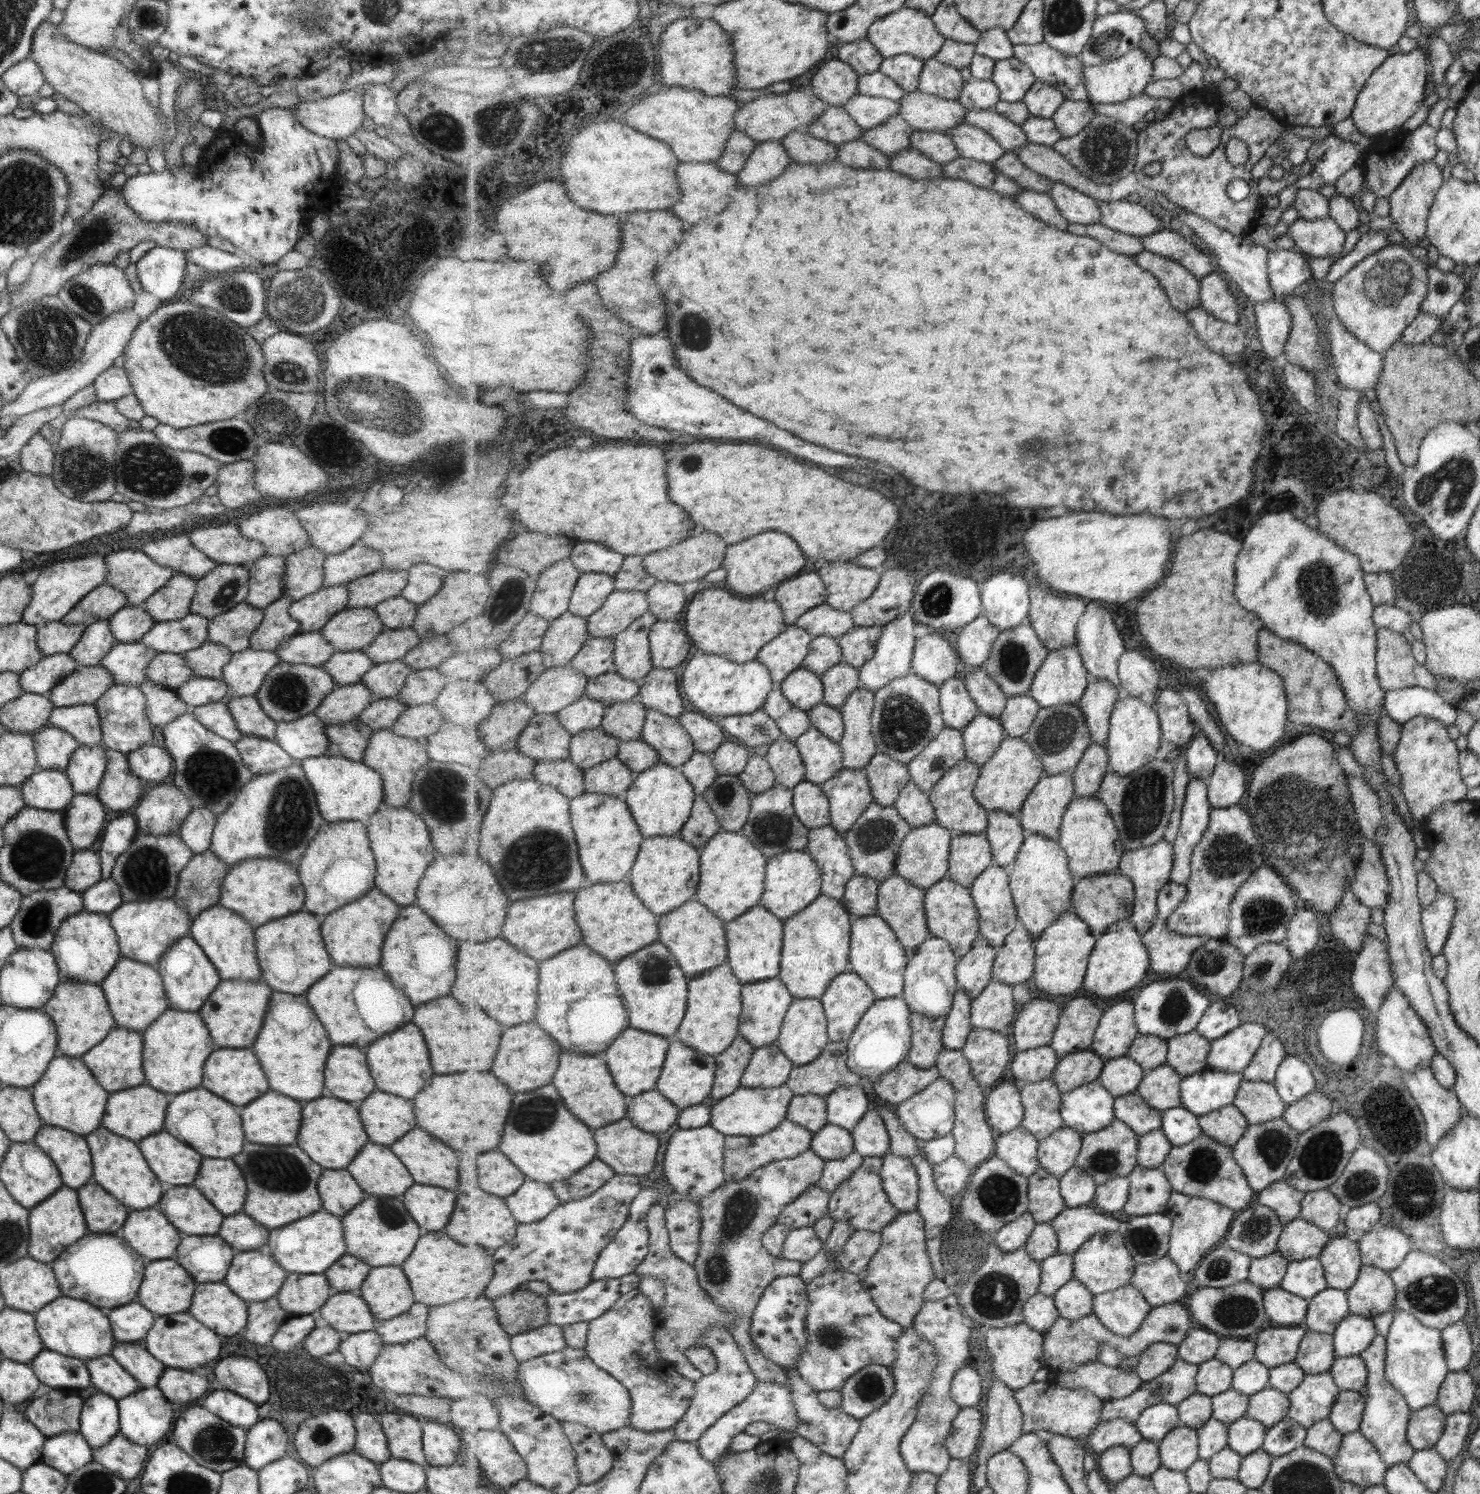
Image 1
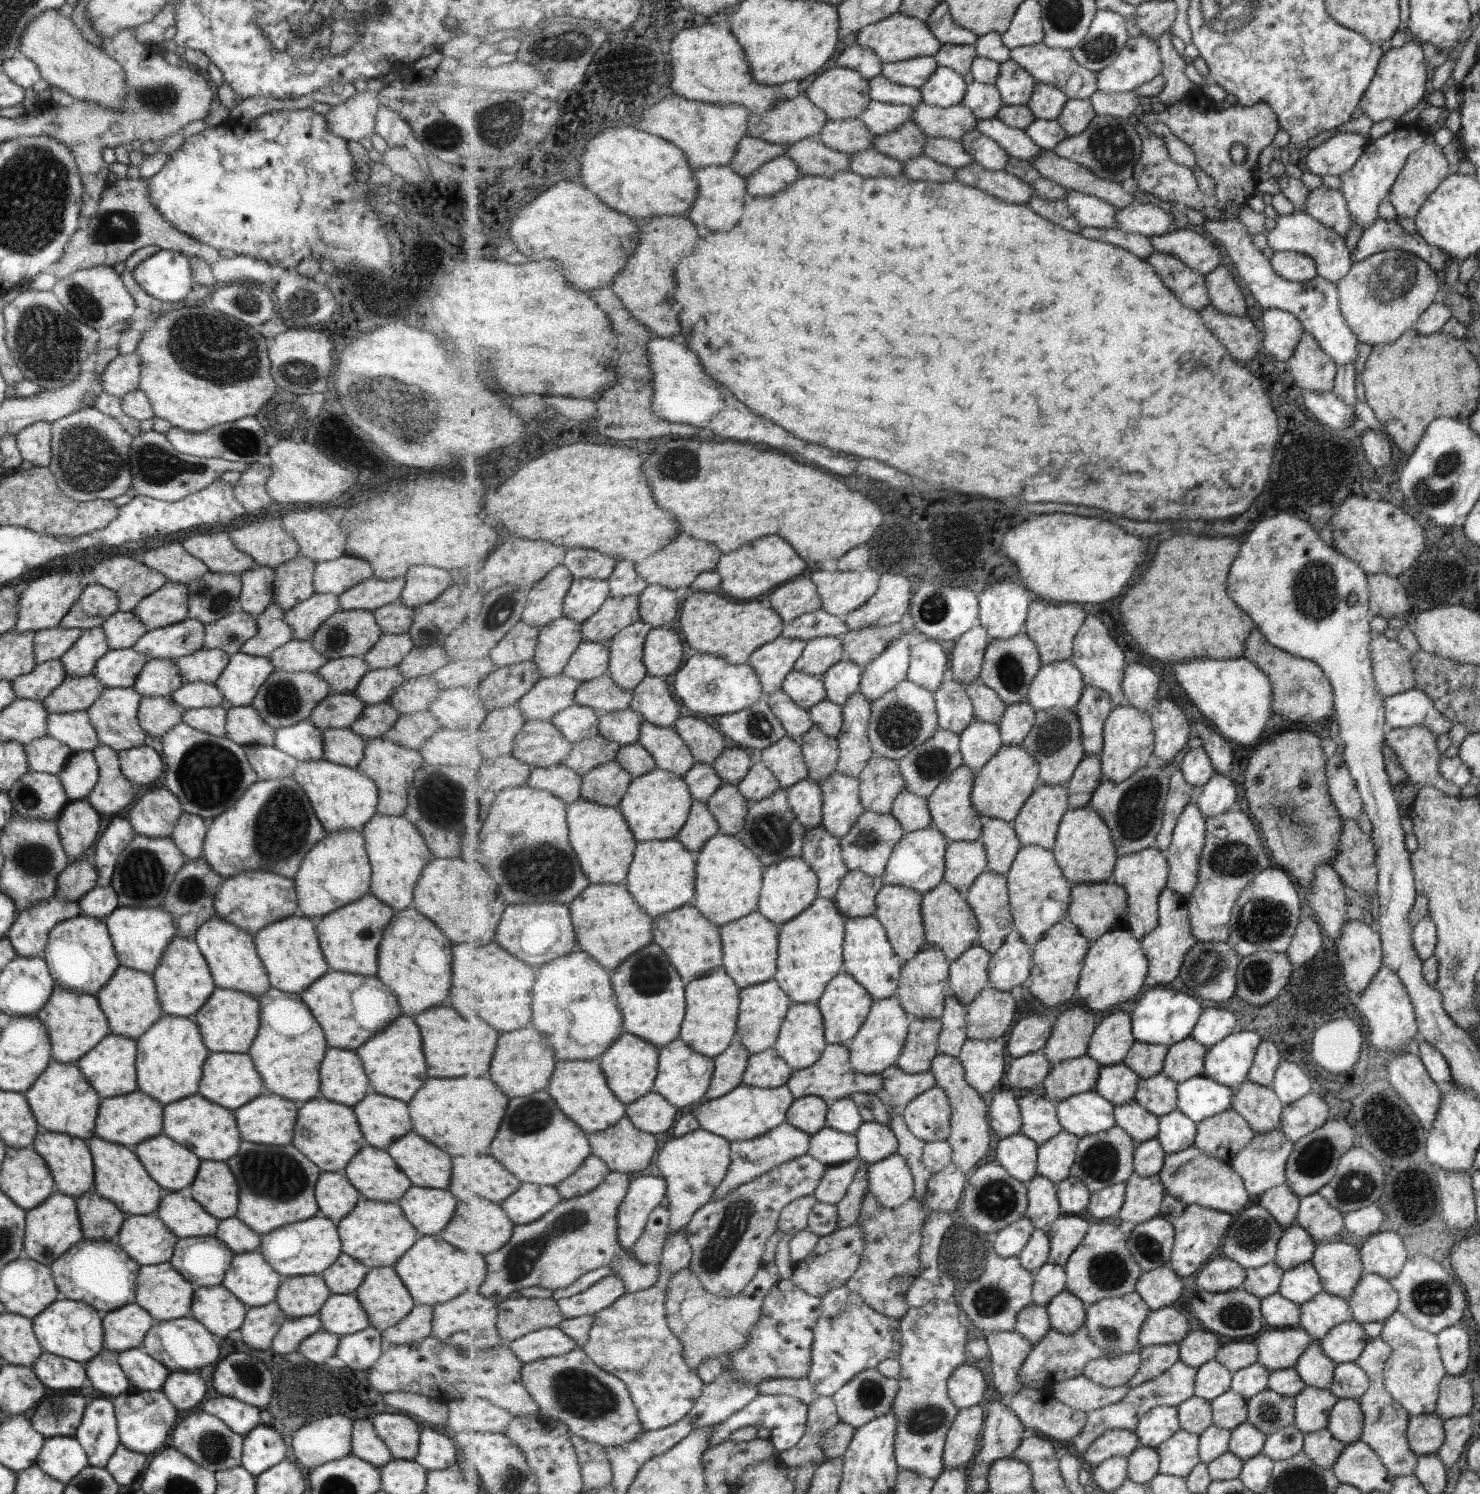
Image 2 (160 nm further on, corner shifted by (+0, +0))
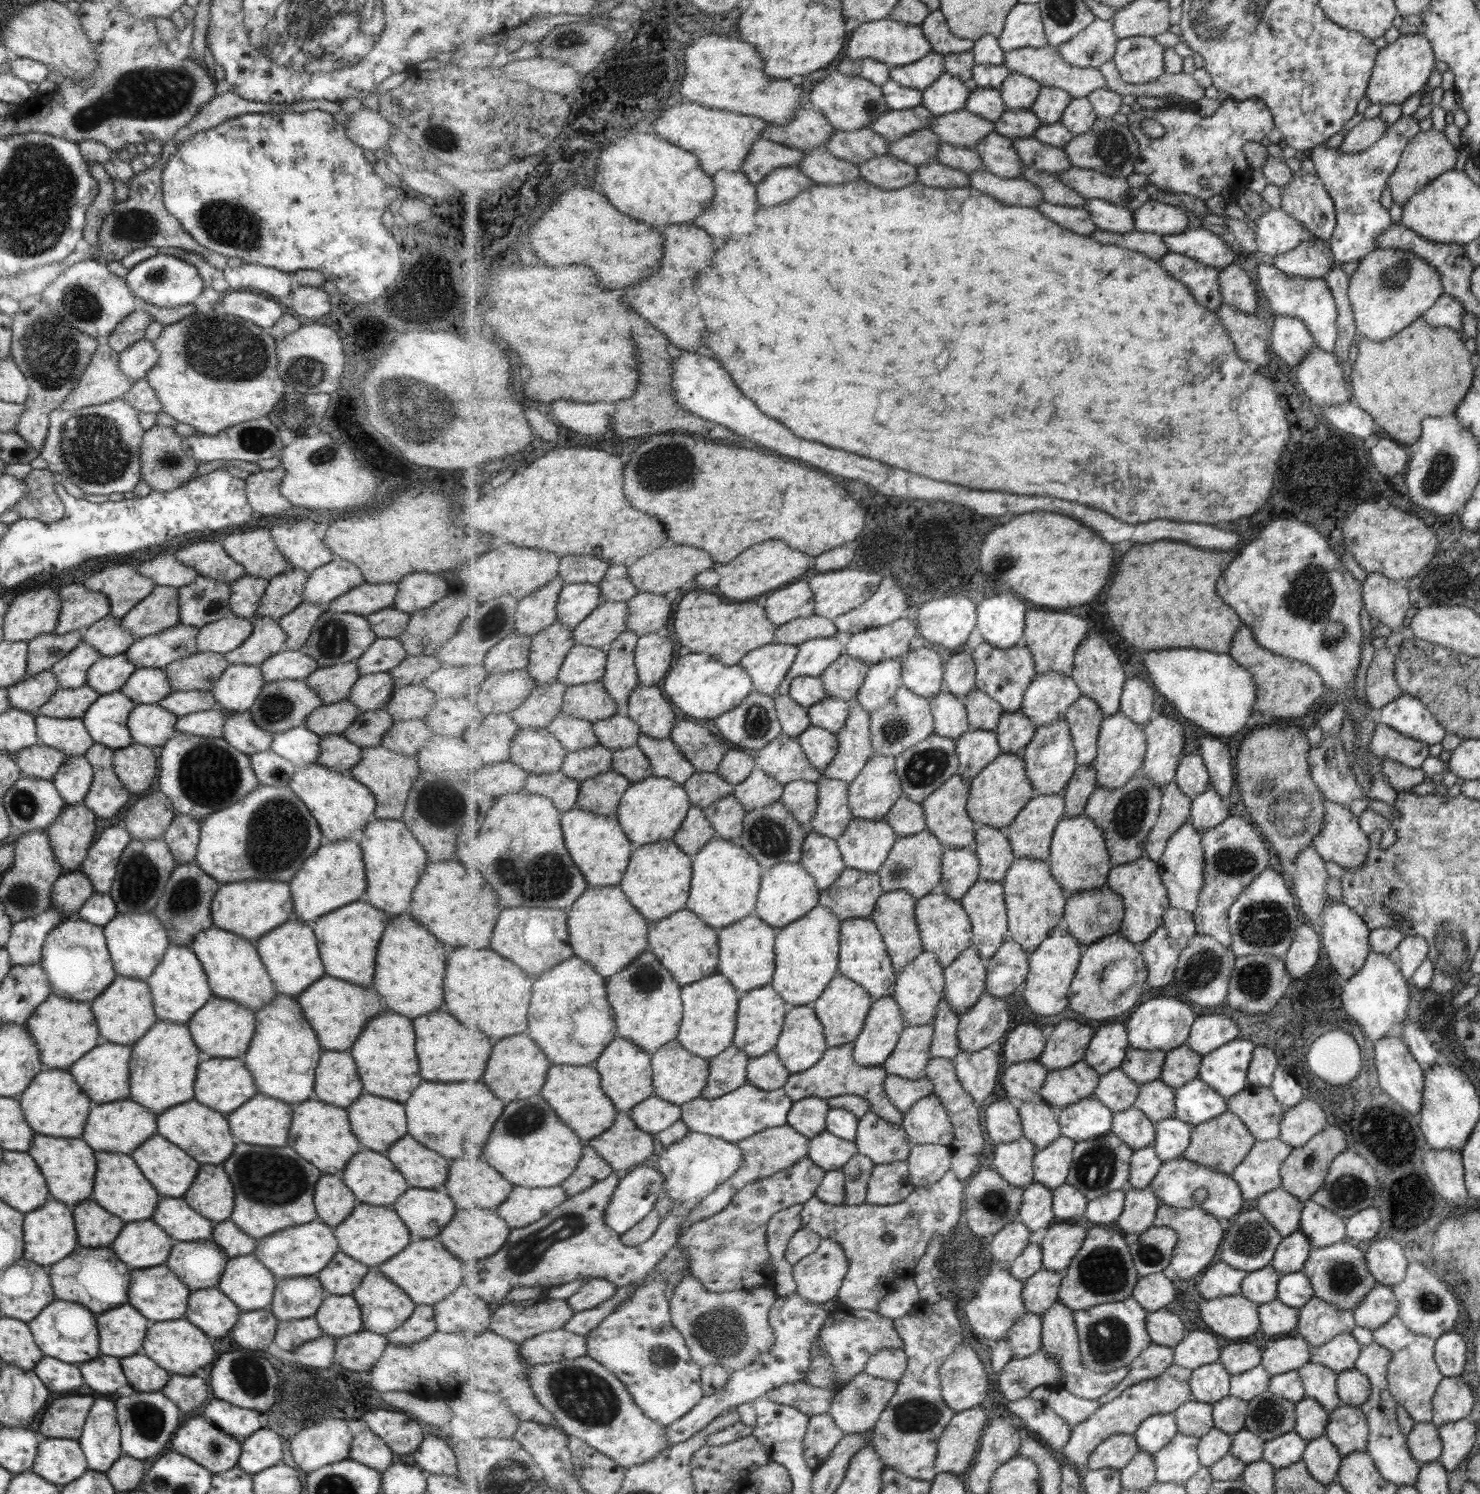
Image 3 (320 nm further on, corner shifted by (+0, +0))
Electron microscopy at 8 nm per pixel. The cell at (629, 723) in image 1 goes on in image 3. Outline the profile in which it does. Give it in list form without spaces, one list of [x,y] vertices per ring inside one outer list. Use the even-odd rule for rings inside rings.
[[[615,714],[611,718],[594,723],[599,744],[614,752],[638,745],[641,727],[628,714]]]

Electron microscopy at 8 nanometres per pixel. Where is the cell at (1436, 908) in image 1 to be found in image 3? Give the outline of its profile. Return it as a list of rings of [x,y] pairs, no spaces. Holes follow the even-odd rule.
[[[1404,936],[1397,944],[1393,958],[1403,978],[1409,980],[1413,971],[1426,959],[1427,943],[1419,936]]]

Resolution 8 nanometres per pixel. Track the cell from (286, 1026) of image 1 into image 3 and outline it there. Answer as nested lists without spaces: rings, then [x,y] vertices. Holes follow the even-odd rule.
[[[277,994],[269,1004],[262,1006],[259,1011],[254,1013],[254,1018],[255,1032],[251,1037],[251,1042],[249,1042],[249,1048],[244,1052],[245,1056],[241,1056],[241,1059],[245,1062],[245,1068],[249,1070],[249,1074],[253,1076],[257,1092],[263,1096],[281,1100],[281,1102],[307,1100],[313,1092],[313,1070],[315,1070],[317,1060],[319,1060],[319,1044],[317,1044],[313,1030],[303,1020],[299,1006],[291,998]]]

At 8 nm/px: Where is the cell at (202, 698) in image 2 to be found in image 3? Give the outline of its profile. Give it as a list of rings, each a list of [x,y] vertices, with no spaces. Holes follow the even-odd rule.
[[[203,690],[171,691],[158,702],[158,705],[176,717],[216,707],[210,691]]]

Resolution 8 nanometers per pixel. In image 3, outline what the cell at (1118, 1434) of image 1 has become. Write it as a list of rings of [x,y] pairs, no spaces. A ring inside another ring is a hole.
[[[1113,1435],[1095,1449],[1090,1456],[1088,1469],[1124,1469],[1140,1451],[1140,1443],[1135,1435]]]

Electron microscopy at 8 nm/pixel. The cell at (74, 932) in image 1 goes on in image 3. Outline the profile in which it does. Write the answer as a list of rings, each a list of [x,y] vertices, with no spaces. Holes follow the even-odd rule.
[[[77,917],[65,919],[55,925],[44,938],[40,951],[38,965],[47,977],[50,994],[65,1000],[90,1003],[116,976],[102,927],[89,924]]]

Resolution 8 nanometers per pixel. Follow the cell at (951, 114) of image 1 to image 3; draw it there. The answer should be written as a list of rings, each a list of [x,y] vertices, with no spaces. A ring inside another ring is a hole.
[[[965,108],[936,116],[931,130],[940,135],[942,142],[973,149],[996,130],[996,123]]]

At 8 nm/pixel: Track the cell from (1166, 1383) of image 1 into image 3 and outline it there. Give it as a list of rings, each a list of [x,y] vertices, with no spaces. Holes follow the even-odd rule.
[[[1173,1364],[1167,1372],[1160,1377],[1143,1381],[1135,1386],[1131,1386],[1110,1403],[1101,1405],[1095,1413],[1087,1420],[1080,1422],[1072,1430],[1072,1436],[1065,1448],[1059,1453],[1062,1460],[1073,1462],[1085,1473],[1088,1469],[1090,1456],[1095,1449],[1109,1437],[1116,1434],[1135,1434],[1141,1423],[1155,1414],[1169,1414],[1175,1412],[1194,1399],[1192,1393],[1191,1377],[1193,1370]]]

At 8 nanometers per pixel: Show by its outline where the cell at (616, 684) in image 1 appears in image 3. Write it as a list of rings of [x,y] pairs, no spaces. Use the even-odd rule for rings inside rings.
[[[601,680],[584,685],[568,685],[561,713],[596,723],[620,714],[619,708],[620,703],[609,694]]]

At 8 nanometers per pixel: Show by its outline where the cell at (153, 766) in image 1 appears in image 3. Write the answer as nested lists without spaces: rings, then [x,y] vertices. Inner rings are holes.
[[[131,745],[113,749],[113,773],[130,794],[148,790],[158,773],[156,754],[149,747]]]

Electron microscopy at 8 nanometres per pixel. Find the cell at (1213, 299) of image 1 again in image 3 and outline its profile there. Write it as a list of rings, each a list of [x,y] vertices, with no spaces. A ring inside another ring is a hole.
[[[1239,264],[1220,270],[1221,296],[1224,304],[1237,307],[1243,312],[1259,313],[1257,308],[1257,286]]]

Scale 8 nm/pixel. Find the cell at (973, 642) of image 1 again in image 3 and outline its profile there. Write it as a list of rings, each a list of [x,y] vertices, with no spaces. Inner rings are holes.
[[[961,652],[950,657],[946,667],[946,689],[964,699],[976,688],[976,661],[972,653]]]

